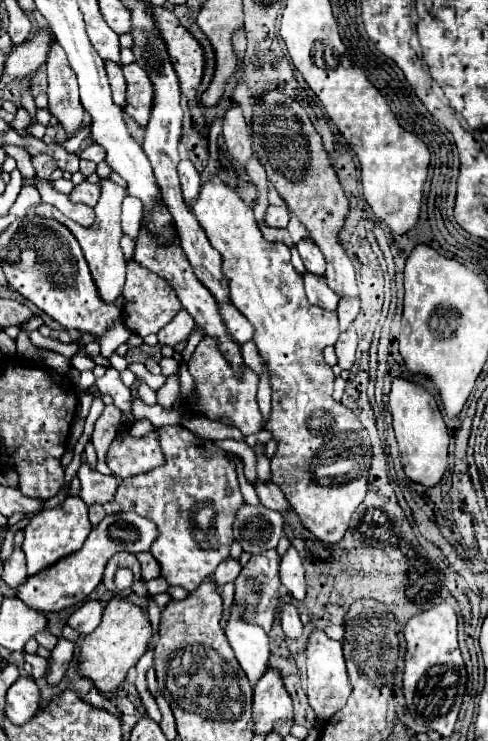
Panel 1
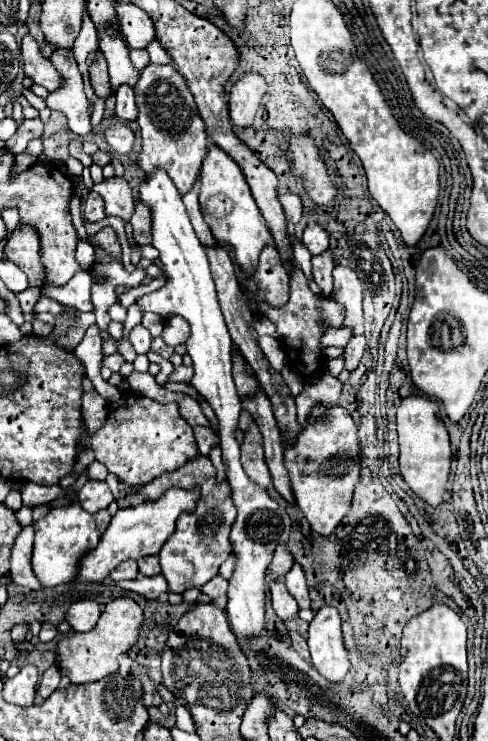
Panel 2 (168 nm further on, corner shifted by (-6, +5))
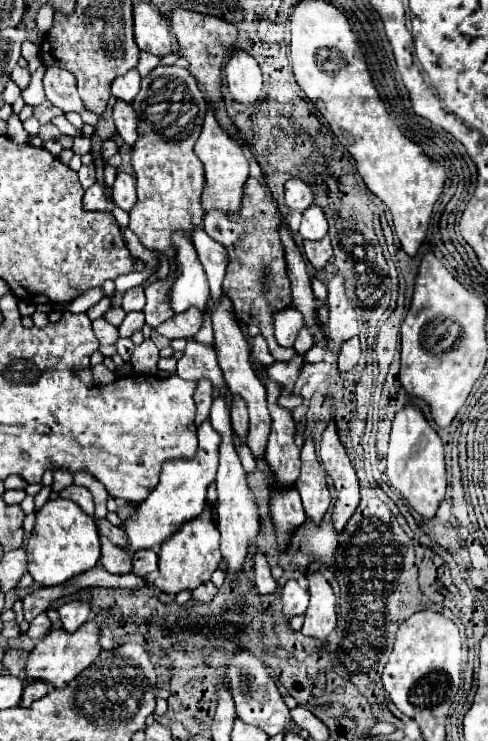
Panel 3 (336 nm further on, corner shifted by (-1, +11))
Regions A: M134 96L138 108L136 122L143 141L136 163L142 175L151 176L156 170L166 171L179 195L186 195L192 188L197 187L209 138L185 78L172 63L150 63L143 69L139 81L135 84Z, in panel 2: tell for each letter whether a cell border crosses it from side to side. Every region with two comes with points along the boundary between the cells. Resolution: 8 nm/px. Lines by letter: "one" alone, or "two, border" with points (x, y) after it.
A: one

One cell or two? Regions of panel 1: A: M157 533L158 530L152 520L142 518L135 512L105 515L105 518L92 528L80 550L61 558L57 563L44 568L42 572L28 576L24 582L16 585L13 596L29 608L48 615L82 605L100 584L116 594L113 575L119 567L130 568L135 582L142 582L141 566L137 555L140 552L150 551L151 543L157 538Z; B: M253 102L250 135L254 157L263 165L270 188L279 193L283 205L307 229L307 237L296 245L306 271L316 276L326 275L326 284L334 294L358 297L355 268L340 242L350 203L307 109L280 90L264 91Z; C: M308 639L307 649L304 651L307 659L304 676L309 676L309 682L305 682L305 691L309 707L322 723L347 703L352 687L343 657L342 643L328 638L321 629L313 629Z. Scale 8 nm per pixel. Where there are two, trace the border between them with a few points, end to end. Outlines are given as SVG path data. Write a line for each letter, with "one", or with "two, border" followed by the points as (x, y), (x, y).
A: two, border (136, 555), (126, 550), (118, 551), (104, 565), (101, 583)
B: two, border (306, 238), (310, 239), (323, 254), (326, 274)
C: one

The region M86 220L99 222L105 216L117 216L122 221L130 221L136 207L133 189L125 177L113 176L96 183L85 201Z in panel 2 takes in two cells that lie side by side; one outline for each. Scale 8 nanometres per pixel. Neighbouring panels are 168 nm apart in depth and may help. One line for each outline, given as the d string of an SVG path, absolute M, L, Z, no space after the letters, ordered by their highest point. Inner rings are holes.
M125 177L105 178L103 182L94 184L92 190L103 197L106 216L113 215L124 222L130 221L136 201L133 198L133 189Z
M91 191L89 193L89 197L85 201L86 204L86 220L90 222L99 222L102 219L105 219L106 211L105 211L105 202L103 197L96 193L96 191Z

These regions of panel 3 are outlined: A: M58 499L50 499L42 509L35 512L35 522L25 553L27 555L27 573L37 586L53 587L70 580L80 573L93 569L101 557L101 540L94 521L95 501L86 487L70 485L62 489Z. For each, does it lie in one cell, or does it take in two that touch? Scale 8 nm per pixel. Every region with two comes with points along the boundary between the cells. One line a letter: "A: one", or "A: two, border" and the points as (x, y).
A: two, border (59, 497), (71, 499), (92, 516)

